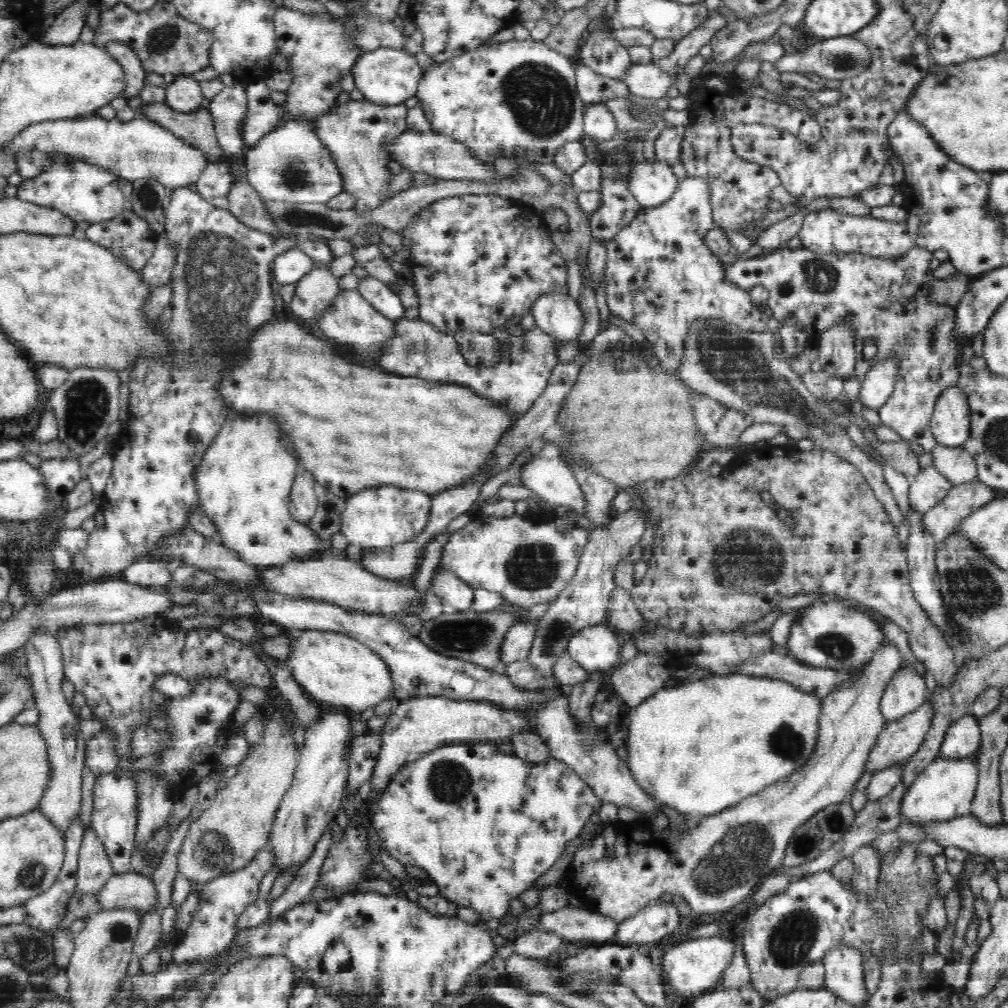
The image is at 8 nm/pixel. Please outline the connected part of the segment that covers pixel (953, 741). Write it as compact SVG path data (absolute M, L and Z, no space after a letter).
M973 714L964 715L956 720L945 733L939 756L960 759L978 754L982 746L979 726L979 720Z

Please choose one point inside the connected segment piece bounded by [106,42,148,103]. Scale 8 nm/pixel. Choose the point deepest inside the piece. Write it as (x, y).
(134, 81)

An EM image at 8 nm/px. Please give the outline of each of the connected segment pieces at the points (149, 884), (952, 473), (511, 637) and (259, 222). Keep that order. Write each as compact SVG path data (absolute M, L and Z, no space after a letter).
M131 871L124 876L113 875L103 890L94 895L99 904L97 910L138 909L143 916L150 908L160 908L156 905L158 897L152 878Z
M937 444L931 453L932 464L953 486L972 484L978 480L975 460L963 446L950 449Z
M538 619L530 620L530 622L515 622L512 628L508 630L504 642L502 642L501 660L503 664L528 658L538 622Z
M241 161L238 167L233 168L237 182L227 194L229 206L228 210L246 224L246 226L280 237L291 237L292 234L281 232L275 226L271 216L265 211L265 204L258 192L248 183L245 163Z

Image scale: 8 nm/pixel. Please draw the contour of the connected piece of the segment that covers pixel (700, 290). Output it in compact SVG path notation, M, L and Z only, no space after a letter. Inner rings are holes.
M702 177L684 178L670 202L652 209L641 208L635 219L627 227L621 228L607 246L605 295L611 314L637 326L646 340L640 351L658 356L659 366L676 377L684 356L684 340L690 332L692 322L700 318L717 318L724 319L748 333L769 330L764 308L751 301L750 293L745 294L744 290L729 286L723 280L722 263L705 244L704 234L716 228L710 201L711 191L711 184Z

